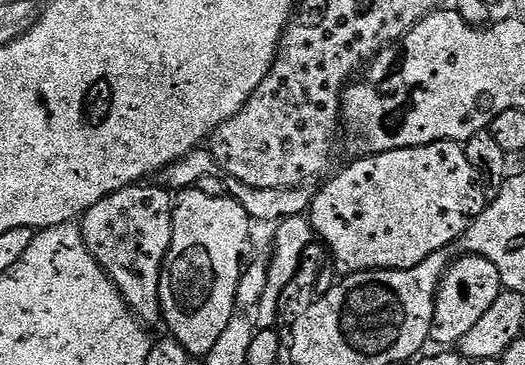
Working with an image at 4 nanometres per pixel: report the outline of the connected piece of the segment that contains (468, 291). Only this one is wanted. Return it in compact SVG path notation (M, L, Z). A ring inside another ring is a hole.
M468 253L462 256L462 259L454 258L450 262L445 276L437 286L435 313L429 334L434 344L441 343L437 345L460 344L461 339L467 337L471 328L483 318L483 313L487 313L487 309L491 309L491 305L495 305L495 301L503 294L499 269L495 269L491 261Z

